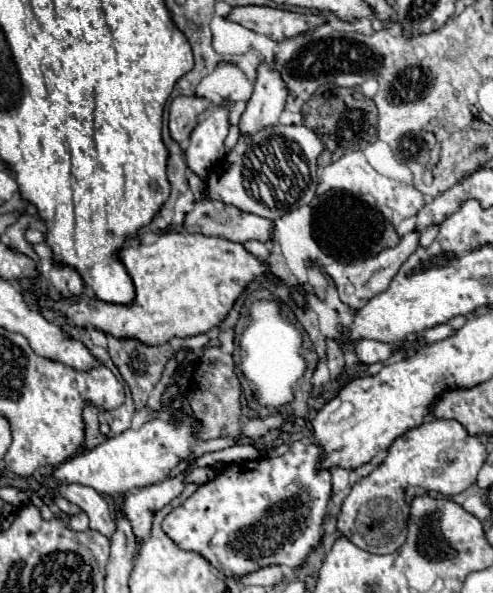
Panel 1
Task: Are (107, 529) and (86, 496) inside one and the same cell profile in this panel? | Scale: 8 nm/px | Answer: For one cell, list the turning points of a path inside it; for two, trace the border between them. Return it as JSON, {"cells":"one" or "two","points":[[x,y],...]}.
{"cells":"one","points":[[106,529],[91,507]]}

